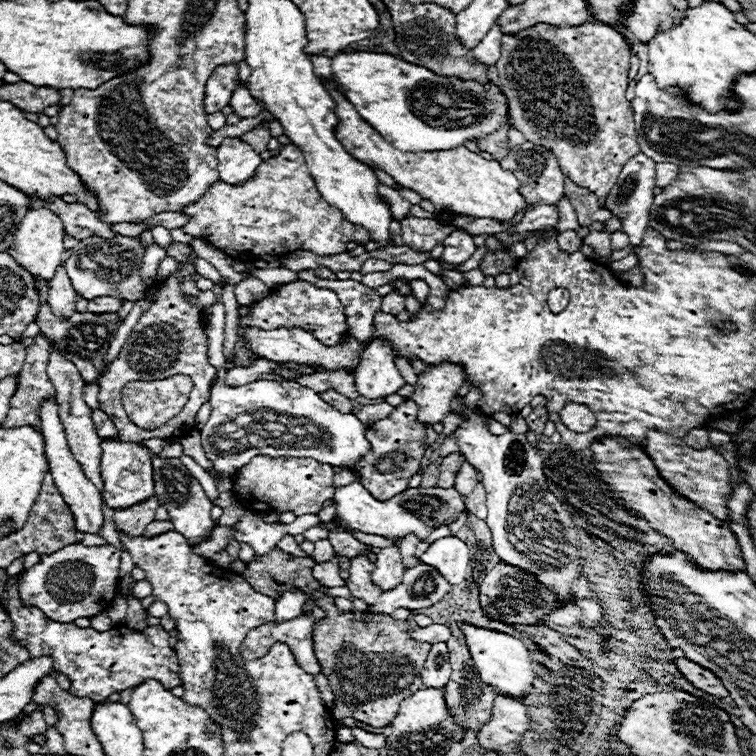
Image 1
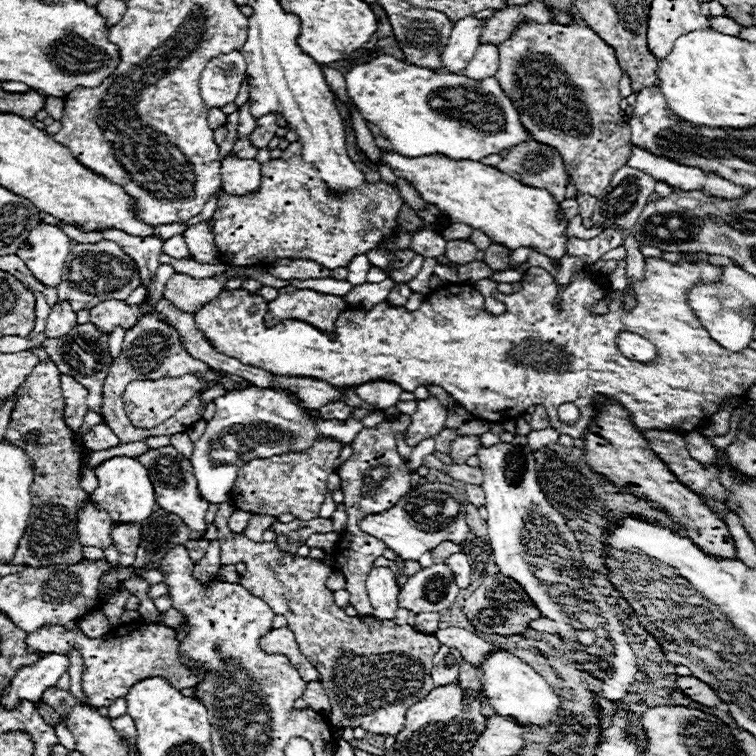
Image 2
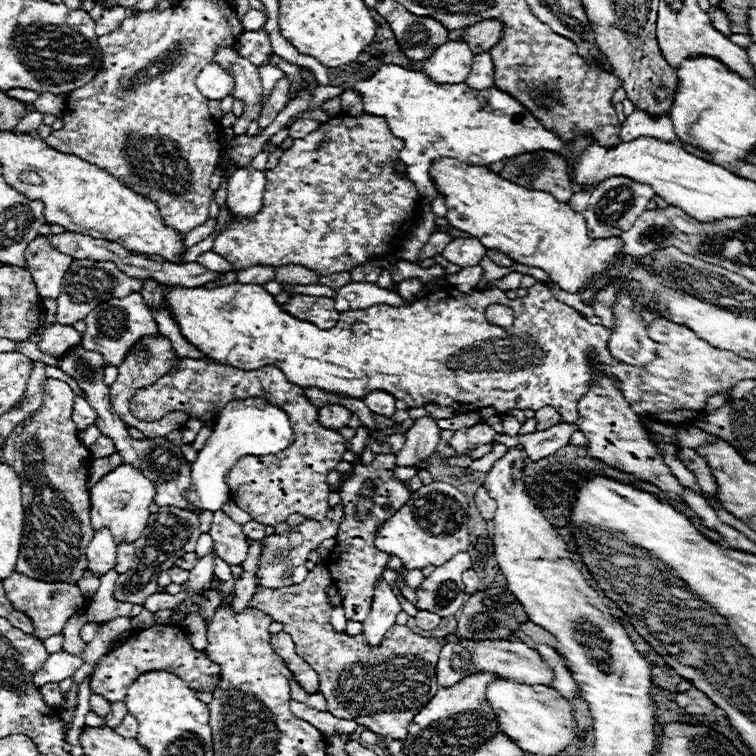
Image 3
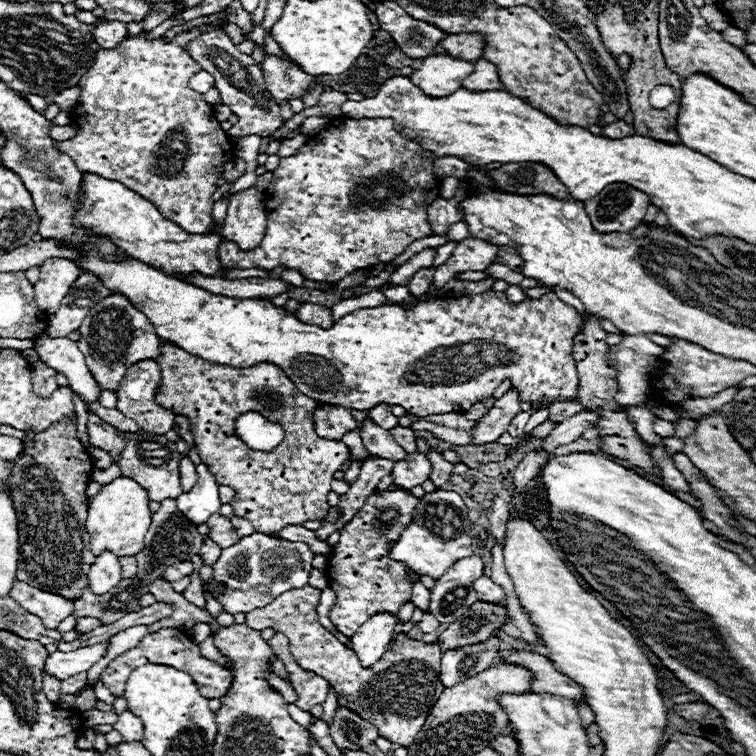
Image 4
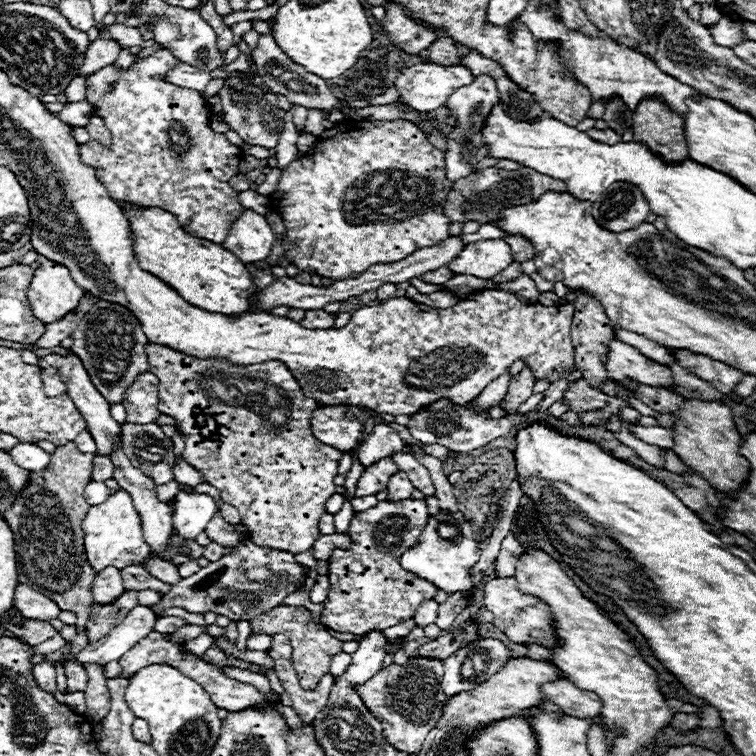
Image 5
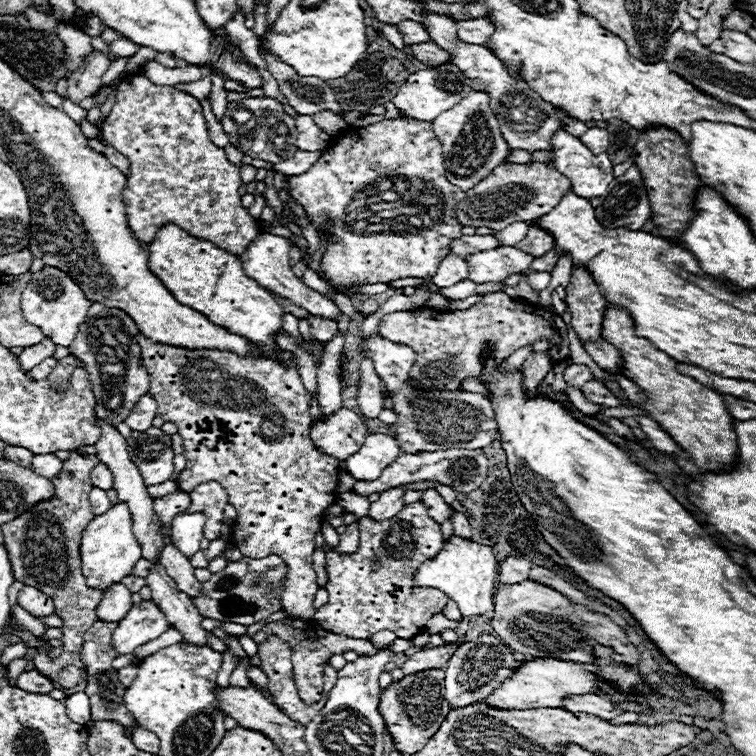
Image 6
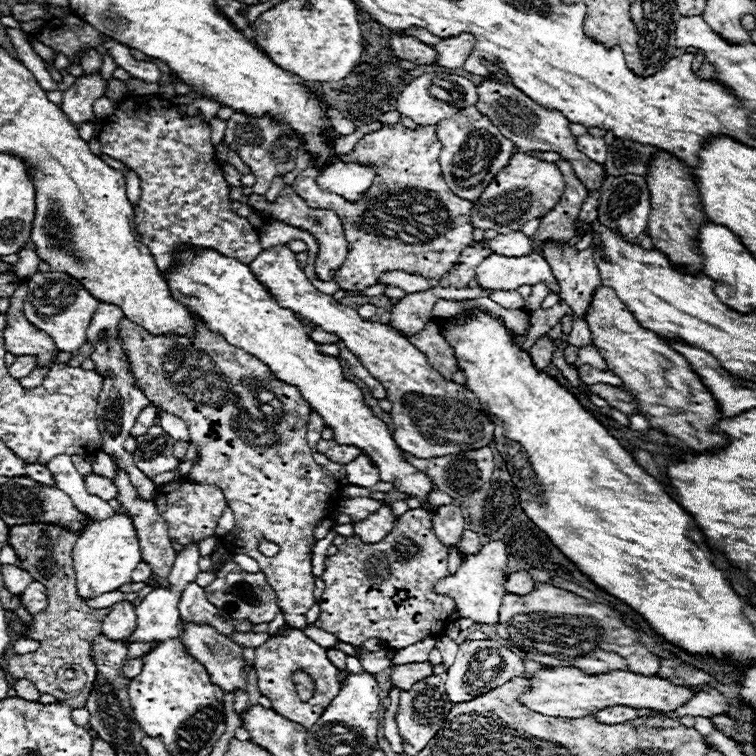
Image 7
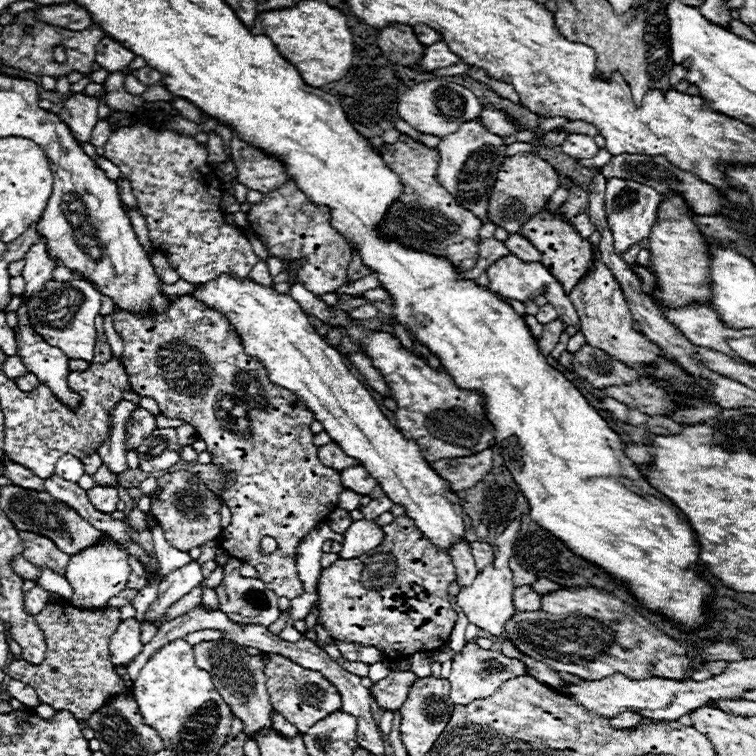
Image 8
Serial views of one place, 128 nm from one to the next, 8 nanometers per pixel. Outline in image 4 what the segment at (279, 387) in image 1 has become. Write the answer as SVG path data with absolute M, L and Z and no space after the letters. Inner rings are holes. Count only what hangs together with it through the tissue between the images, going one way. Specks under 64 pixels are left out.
M244 412L236 418L238 438L252 450L274 450L284 440L284 428L278 422L266 420L258 412ZM204 462L196 466L196 474L196 486L190 492L182 492L180 498L176 498L176 506L180 506L180 512L184 512L190 522L204 524L214 512L218 512L222 502L218 494L218 482Z

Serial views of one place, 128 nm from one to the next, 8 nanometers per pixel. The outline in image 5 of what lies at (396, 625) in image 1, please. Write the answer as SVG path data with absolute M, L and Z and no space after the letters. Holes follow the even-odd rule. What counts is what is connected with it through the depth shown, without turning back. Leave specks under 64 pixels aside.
M214 514L214 518L208 522L206 534L208 534L210 540L214 540L216 544L220 544L220 546L224 546L224 548L236 546L236 544L240 542L234 526L228 524L220 514ZM276 606L270 612L264 612L256 616L250 624L252 634L286 634L292 644L292 662L300 678L300 686L312 688L316 682L330 670L332 656L340 652L340 640L330 636L320 624L316 624L310 616L310 610L306 606ZM412 656L408 664L390 664L380 668L374 680L356 684L356 692L360 694L364 706L368 706L368 710L382 722L384 738L396 750L408 754L418 752L426 734L432 726L436 726L446 702L446 694L440 686L442 674L442 660Z

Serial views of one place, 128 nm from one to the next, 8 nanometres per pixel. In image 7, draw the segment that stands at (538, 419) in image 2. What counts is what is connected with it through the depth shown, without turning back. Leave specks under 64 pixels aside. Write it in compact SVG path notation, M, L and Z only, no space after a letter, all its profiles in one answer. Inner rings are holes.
M592 384L590 390L592 390L592 394L600 396L602 400L606 400L608 406L612 406L612 408L624 412L624 414L638 412L636 398L624 388L616 388L616 386L608 386L608 384Z

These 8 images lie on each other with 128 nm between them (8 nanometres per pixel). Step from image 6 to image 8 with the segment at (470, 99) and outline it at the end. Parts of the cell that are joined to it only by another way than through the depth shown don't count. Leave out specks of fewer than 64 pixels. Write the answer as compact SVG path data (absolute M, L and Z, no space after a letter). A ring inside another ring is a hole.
M476 120L462 122L460 128L448 136L444 136L438 144L440 150L440 164L438 164L438 178L440 184L464 206L466 210L472 210L478 218L486 222L486 206L490 198L492 184L496 182L496 174L506 160L506 144L500 136L490 134L482 124Z

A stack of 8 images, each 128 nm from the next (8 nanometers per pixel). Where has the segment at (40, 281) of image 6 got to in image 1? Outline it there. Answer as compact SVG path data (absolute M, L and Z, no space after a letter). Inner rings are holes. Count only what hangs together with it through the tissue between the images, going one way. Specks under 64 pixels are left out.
M30 208L28 214L22 218L18 230L14 232L14 244L8 250L8 254L12 254L12 258L16 258L16 262L20 262L36 278L52 280L56 266L60 266L60 262L64 262L64 254L66 254L66 248L62 244L62 222L60 222L60 218L46 208L38 208L38 210Z

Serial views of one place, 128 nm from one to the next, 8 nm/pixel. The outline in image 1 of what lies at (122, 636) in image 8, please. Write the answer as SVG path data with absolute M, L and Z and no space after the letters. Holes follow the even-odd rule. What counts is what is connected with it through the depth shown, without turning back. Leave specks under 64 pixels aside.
M56 398L44 400L40 406L40 426L44 432L44 440L46 440L46 458L48 458L48 466L50 466L50 474L54 478L56 488L60 490L62 498L68 502L74 522L76 522L76 530L86 532L86 534L94 534L96 530L100 530L100 526L104 524L104 514L102 514L102 498L100 492L94 488L94 484L84 476L84 472L80 470L80 464L74 460L68 440L66 440L66 432L64 432L64 424L58 416L58 402Z

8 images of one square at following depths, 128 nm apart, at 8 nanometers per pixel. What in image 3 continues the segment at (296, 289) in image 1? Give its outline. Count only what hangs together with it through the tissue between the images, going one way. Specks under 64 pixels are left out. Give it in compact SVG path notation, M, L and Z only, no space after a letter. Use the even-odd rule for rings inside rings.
M292 294L290 300L282 304L282 310L292 314L294 318L312 322L320 328L332 328L340 316L340 312L334 308L334 298L326 298L326 296Z

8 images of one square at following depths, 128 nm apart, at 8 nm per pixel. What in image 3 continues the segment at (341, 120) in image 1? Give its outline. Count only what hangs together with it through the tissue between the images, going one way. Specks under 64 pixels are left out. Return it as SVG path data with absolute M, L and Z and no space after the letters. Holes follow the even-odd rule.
M436 158L430 166L430 178L436 190L444 194L446 198L446 206L448 206L446 220L452 226L480 238L480 242L484 242L486 248L502 250L518 264L542 268L546 274L550 274L552 282L556 282L566 292L580 292L582 288L592 288L594 292L598 292L606 282L610 282L610 278L602 278L594 284L586 284L594 272L608 270L620 258L616 256L616 252L622 248L622 242L616 236L592 240L586 232L584 216L576 214L568 204L558 202L552 194L544 190L522 188L510 180L500 178L496 172L488 170L486 166L462 164L462 162L456 162L454 158Z

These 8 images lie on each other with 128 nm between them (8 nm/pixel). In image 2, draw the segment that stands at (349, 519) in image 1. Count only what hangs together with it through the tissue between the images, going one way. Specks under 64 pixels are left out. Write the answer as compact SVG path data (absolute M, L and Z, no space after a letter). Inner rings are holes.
M420 484L400 498L400 502L396 502L396 506L390 510L364 516L360 520L360 528L366 534L382 540L390 550L398 552L402 560L418 560L420 554L434 550L442 540L452 540L456 544L466 540L466 496L450 484Z

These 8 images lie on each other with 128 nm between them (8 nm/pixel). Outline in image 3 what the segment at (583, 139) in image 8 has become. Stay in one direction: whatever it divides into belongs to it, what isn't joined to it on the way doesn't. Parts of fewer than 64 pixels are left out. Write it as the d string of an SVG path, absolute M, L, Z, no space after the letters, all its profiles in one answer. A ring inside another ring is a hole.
M634 110L630 116L626 116L626 120L622 122L622 128L620 128L620 138L622 140L636 140L640 136L652 136L652 138L656 138L660 142L678 142L690 154L712 162L710 154L702 152L700 148L696 148L692 144L686 144L684 140L680 140L676 136L676 132L672 128L672 118L668 114L650 116L646 110Z

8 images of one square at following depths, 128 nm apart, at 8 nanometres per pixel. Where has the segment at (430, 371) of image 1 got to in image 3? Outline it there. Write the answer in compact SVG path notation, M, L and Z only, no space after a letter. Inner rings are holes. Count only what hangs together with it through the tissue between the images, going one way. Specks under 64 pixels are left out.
M416 418L414 426L406 432L404 448L396 456L398 466L416 466L420 460L430 456L440 440L440 428L436 418Z

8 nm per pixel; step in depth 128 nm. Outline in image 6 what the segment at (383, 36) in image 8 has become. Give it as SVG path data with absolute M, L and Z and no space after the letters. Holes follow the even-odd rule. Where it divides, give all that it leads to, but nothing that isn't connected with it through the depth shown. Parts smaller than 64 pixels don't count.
M426 42L426 44L416 44L416 46L410 46L412 54L424 62L424 64L430 64L430 66L440 66L440 62L448 62L450 60L450 54L446 50L442 50L436 42Z

